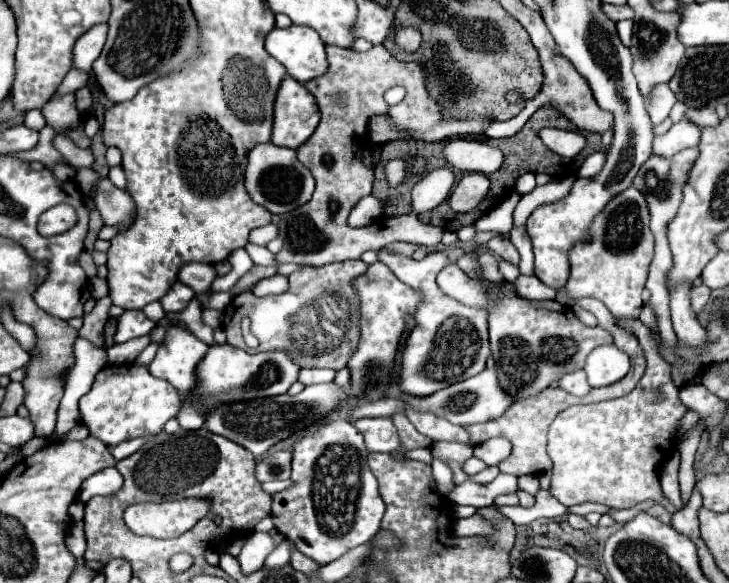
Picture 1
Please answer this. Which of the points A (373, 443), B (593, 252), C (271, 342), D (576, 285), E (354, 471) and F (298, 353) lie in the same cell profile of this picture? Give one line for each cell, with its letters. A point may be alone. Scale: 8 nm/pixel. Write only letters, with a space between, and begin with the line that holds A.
A
B D
C F
E

